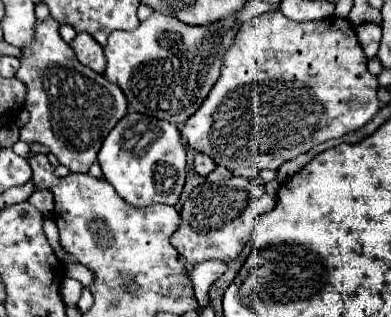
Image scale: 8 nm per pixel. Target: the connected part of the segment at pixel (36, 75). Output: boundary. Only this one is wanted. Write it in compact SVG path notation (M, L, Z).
M55 20L37 22L33 46L23 50L17 78L27 86L25 108L31 114L29 122L21 128L19 140L45 144L57 156L59 164L71 172L87 172L97 162L97 152L109 130L127 114L121 88L77 60L71 46L61 40Z

